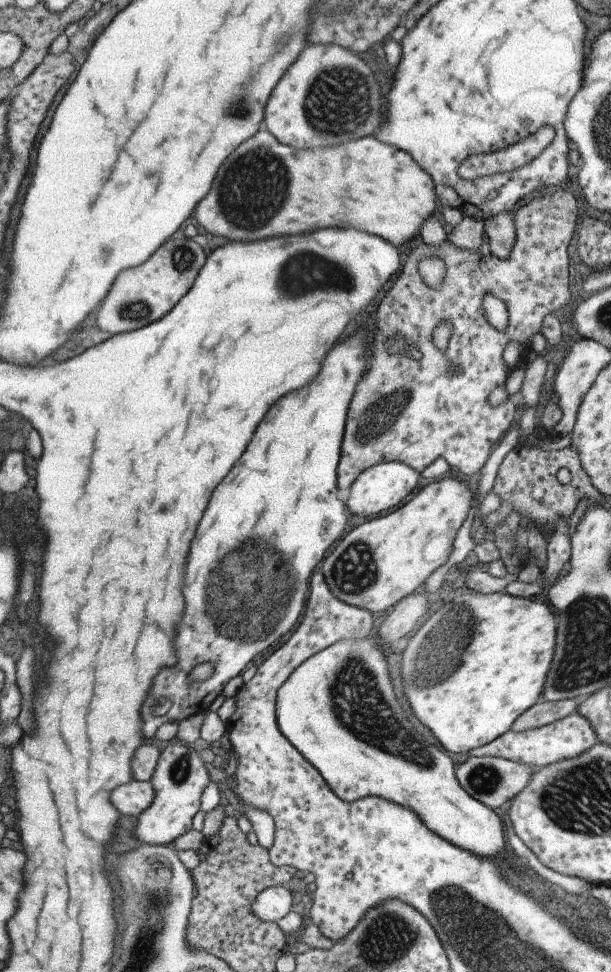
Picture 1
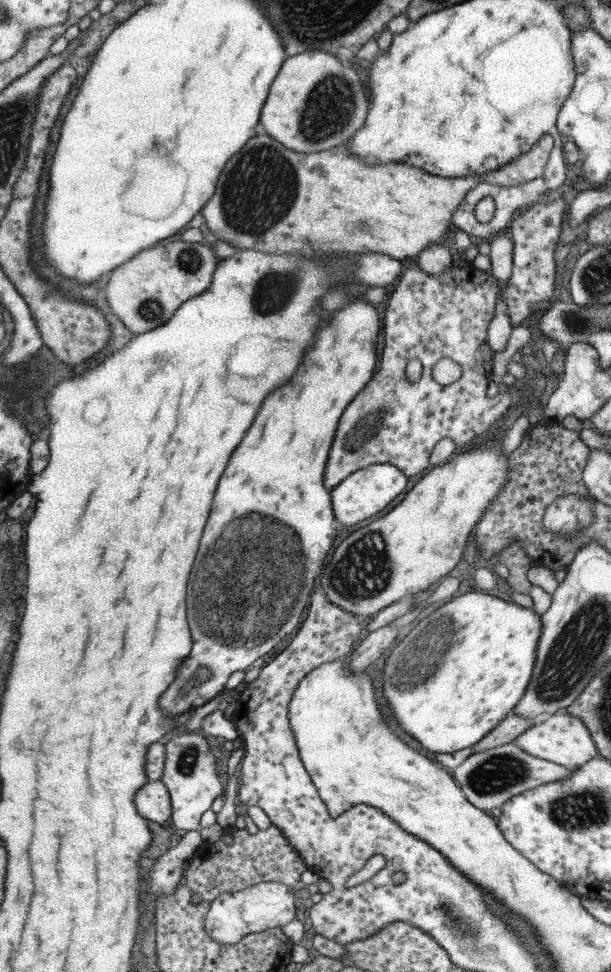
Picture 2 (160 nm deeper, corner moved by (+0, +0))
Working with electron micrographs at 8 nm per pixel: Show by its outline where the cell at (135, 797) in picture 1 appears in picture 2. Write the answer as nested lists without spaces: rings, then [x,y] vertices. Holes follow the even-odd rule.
[[[149,781],[137,794],[137,808],[147,820],[158,822],[167,830],[172,820],[172,798],[168,786],[161,781]]]

